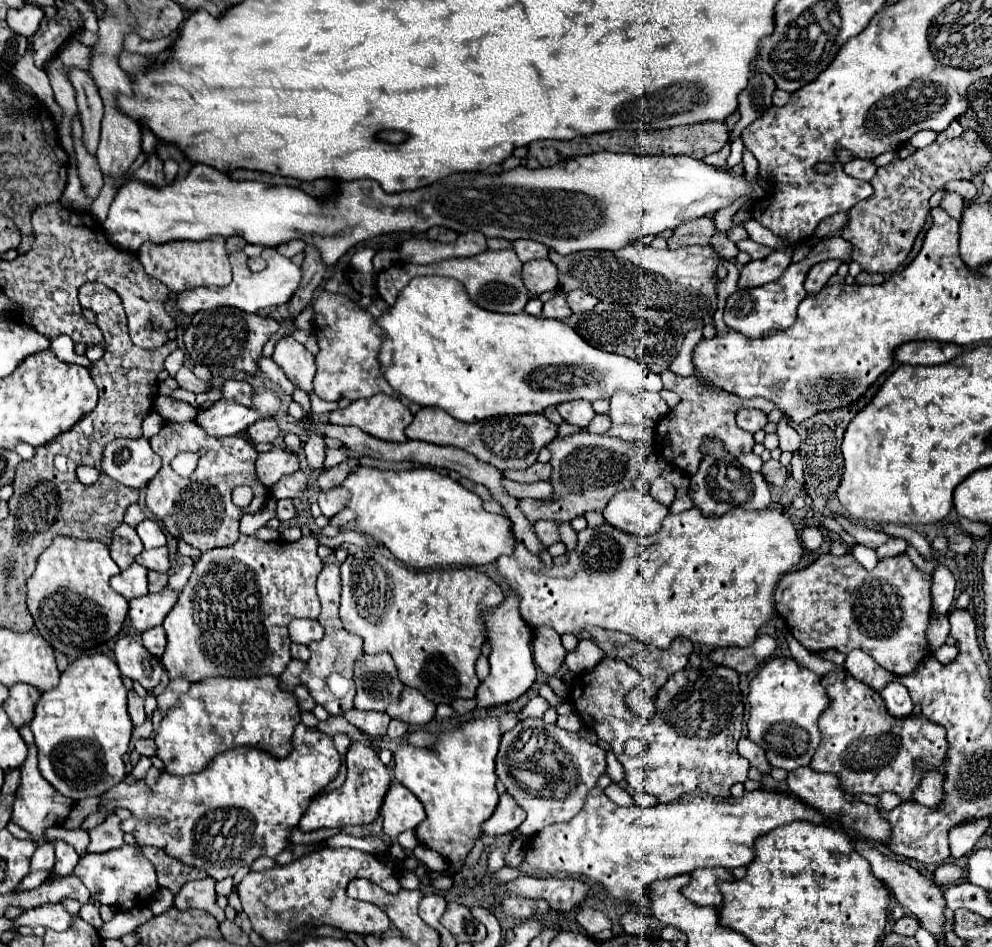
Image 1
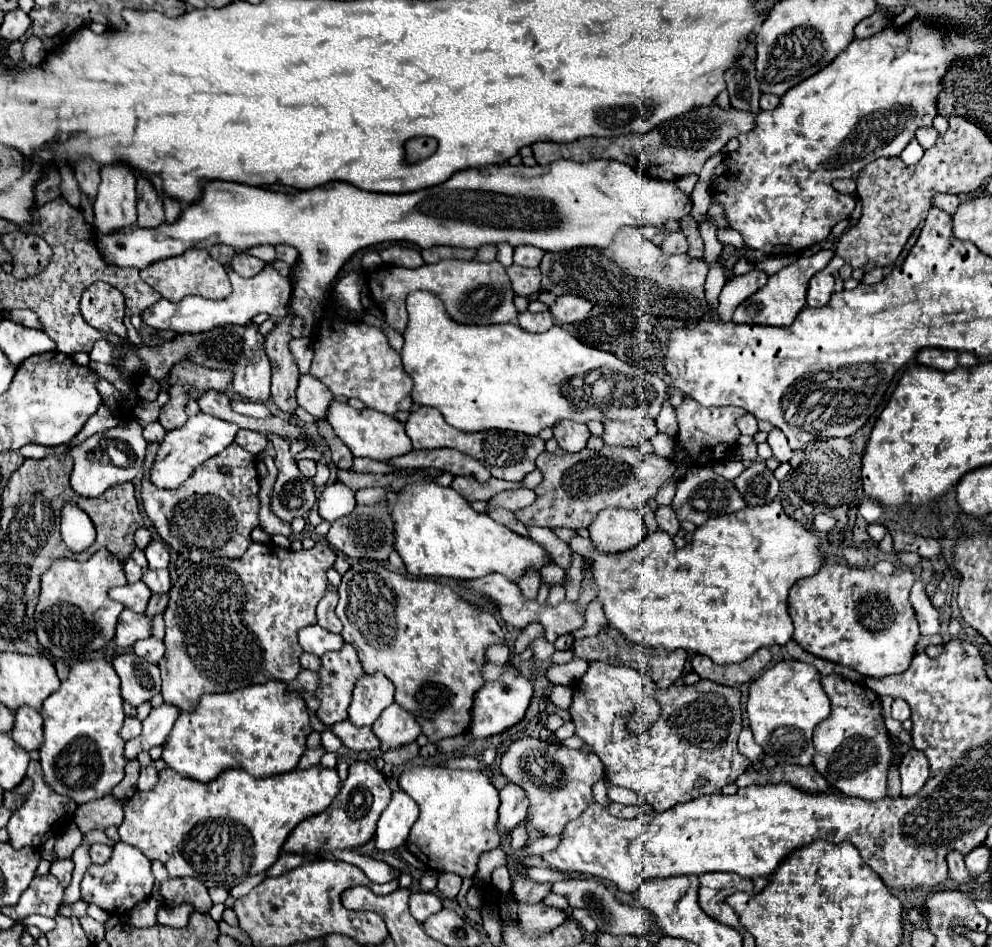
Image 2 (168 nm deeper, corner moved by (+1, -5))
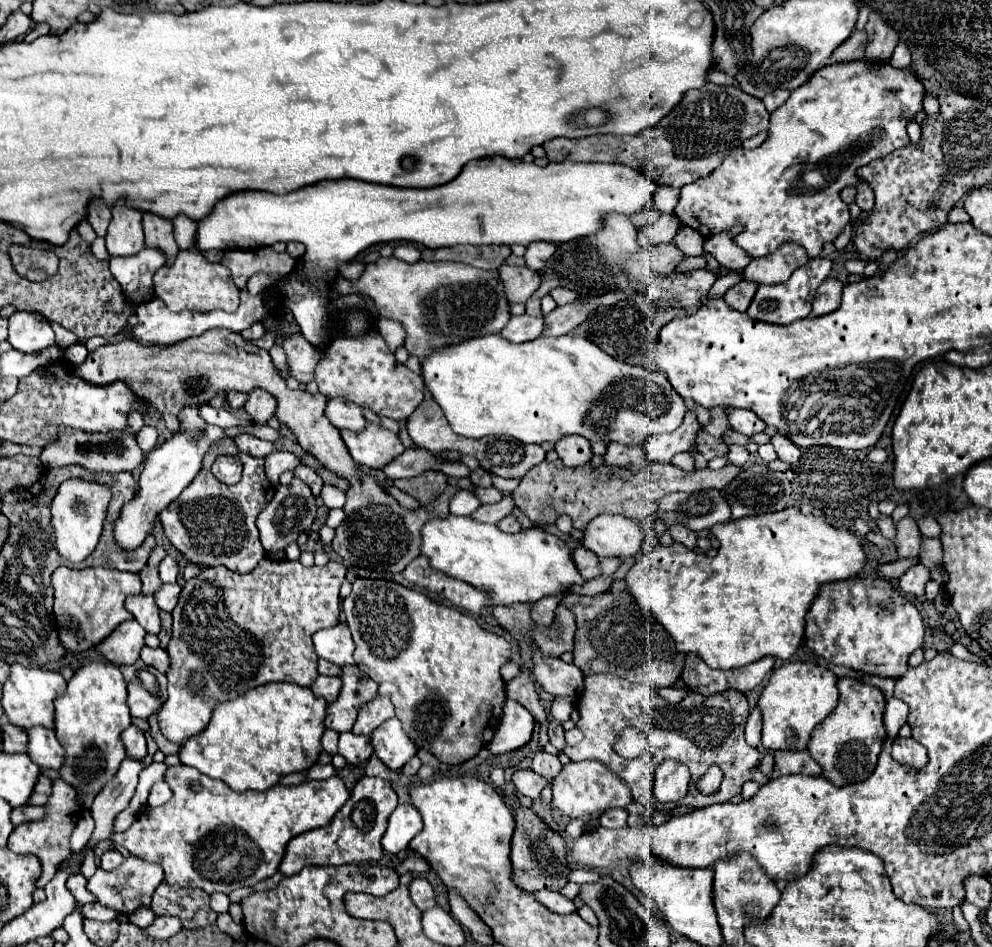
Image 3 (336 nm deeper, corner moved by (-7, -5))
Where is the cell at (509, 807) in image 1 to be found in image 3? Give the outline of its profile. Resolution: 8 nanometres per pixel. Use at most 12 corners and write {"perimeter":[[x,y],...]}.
{"perimeter":[[532,770],[512,774],[516,790],[528,798],[538,798],[546,780]]}

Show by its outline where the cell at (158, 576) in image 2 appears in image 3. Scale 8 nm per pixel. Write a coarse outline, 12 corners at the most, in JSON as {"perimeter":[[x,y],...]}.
{"perimeter":[[162,584],[154,592],[158,608],[172,612],[180,586]]}

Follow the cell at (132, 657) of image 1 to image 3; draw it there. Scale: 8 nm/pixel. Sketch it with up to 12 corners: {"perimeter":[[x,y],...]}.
{"perimeter":[[138,660],[120,666],[134,718],[166,702],[166,676]]}

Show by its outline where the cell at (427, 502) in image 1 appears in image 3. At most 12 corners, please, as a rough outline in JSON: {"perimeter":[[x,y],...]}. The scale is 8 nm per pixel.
{"perimeter":[[472,516],[430,518],[434,570],[536,602],[584,582],[542,528],[506,534]]}

